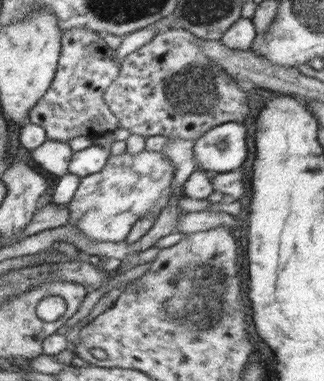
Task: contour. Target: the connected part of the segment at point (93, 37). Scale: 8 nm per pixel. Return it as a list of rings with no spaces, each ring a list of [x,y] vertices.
[[[87,28],[65,30],[61,35],[58,68],[48,90],[29,110],[27,122],[41,126],[50,140],[70,142],[78,136],[92,139],[119,127],[118,119],[105,103],[105,90],[112,84],[121,69],[121,61],[108,47],[104,34]]]

